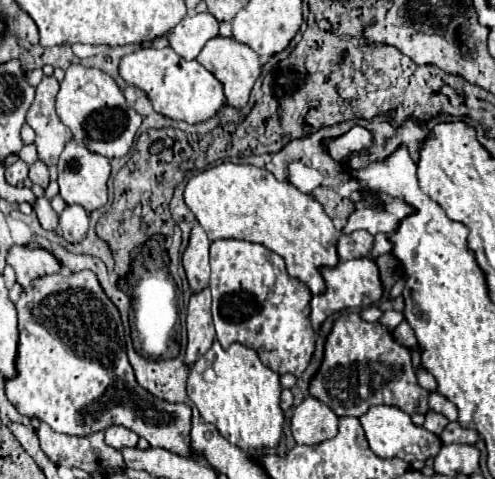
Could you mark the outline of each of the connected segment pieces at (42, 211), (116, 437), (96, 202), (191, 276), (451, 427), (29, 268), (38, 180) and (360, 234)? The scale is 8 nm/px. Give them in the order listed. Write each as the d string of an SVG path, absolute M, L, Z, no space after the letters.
M44 196L36 198L34 212L36 212L36 216L38 216L44 230L56 230L58 228L58 214L52 210L50 200L46 200Z
M110 426L104 430L104 434L106 434L106 444L116 450L138 444L138 434L128 428L122 428L122 426Z
M76 140L66 142L64 152L58 160L58 184L60 184L60 196L66 200L66 204L78 204L86 208L86 212L92 212L106 204L108 190L106 182L110 176L110 162L108 158L90 152L86 146L78 144Z
M196 224L190 232L188 246L182 254L182 266L186 270L186 278L194 292L200 292L202 288L208 286L208 278L210 278L208 248L210 248L210 240L206 238L206 232L200 224Z
M450 422L442 434L440 434L442 444L476 444L478 440L478 432L474 430L464 430L460 428L458 422Z
M12 246L8 250L6 262L14 268L16 280L22 288L30 286L32 280L44 276L44 274L58 274L62 270L62 264L58 264L58 258L44 248L30 248L30 246Z
M36 160L32 166L30 166L30 180L34 184L40 184L42 188L48 186L50 178L48 178L48 166L42 164L42 160Z
M358 230L352 234L342 234L338 240L338 256L340 260L352 260L352 258L362 258L368 256L372 250L374 236L368 234L366 230Z

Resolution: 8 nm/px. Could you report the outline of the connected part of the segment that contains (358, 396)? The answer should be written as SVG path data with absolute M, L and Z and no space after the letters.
M358 312L336 318L326 338L320 370L310 380L308 392L330 406L330 410L340 418L358 418L376 404L398 406L408 414L428 412L428 392L420 388L414 376L410 350L400 346L382 324L364 322Z

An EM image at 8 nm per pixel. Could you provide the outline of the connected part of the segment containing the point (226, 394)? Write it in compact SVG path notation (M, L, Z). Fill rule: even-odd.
M214 340L212 348L190 368L186 390L202 420L216 424L220 434L240 450L278 446L284 424L284 412L280 408L280 376L266 368L252 348L234 342L224 350L218 340Z

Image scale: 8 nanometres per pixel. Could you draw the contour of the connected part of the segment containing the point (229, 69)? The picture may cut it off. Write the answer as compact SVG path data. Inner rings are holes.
M214 36L214 40L208 40L206 46L202 48L202 52L198 54L196 58L208 72L212 72L220 84L224 86L224 96L226 96L226 102L232 106L232 108L242 108L246 106L248 102L248 94L256 82L256 78L260 76L260 60L258 60L258 54L248 48L246 44L240 44L232 38L222 38L222 36Z

